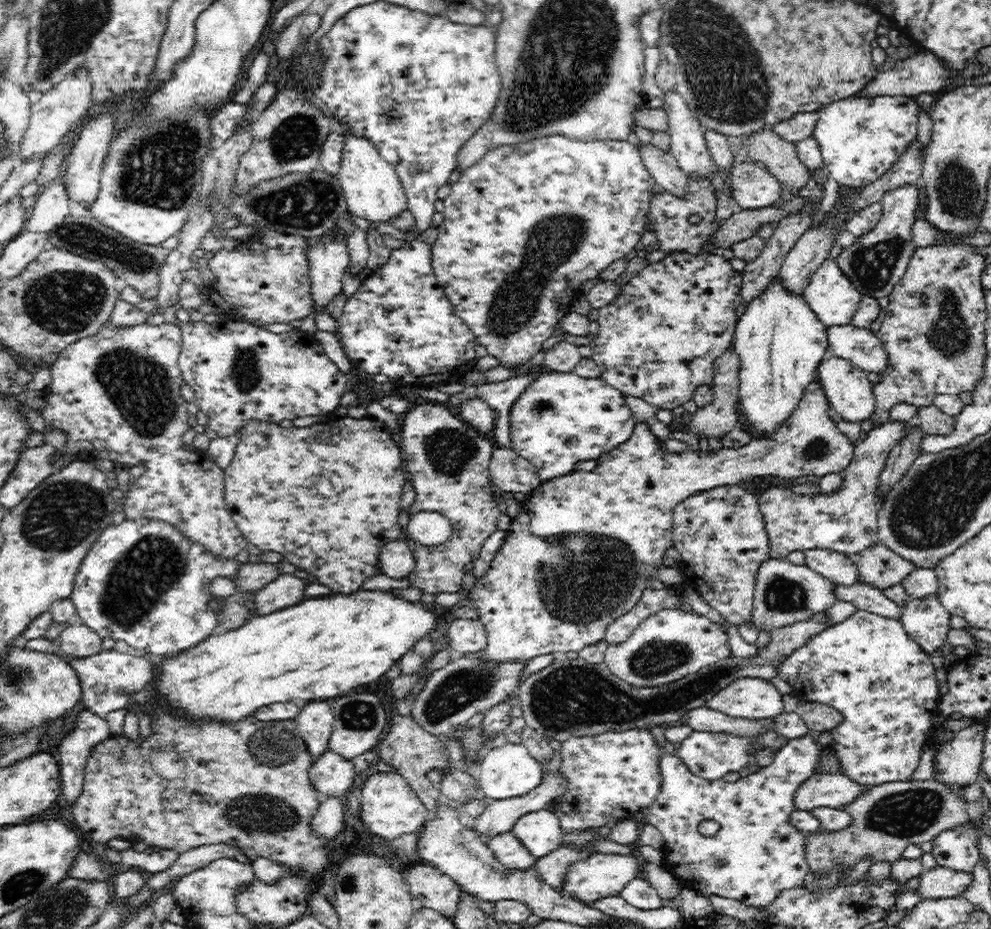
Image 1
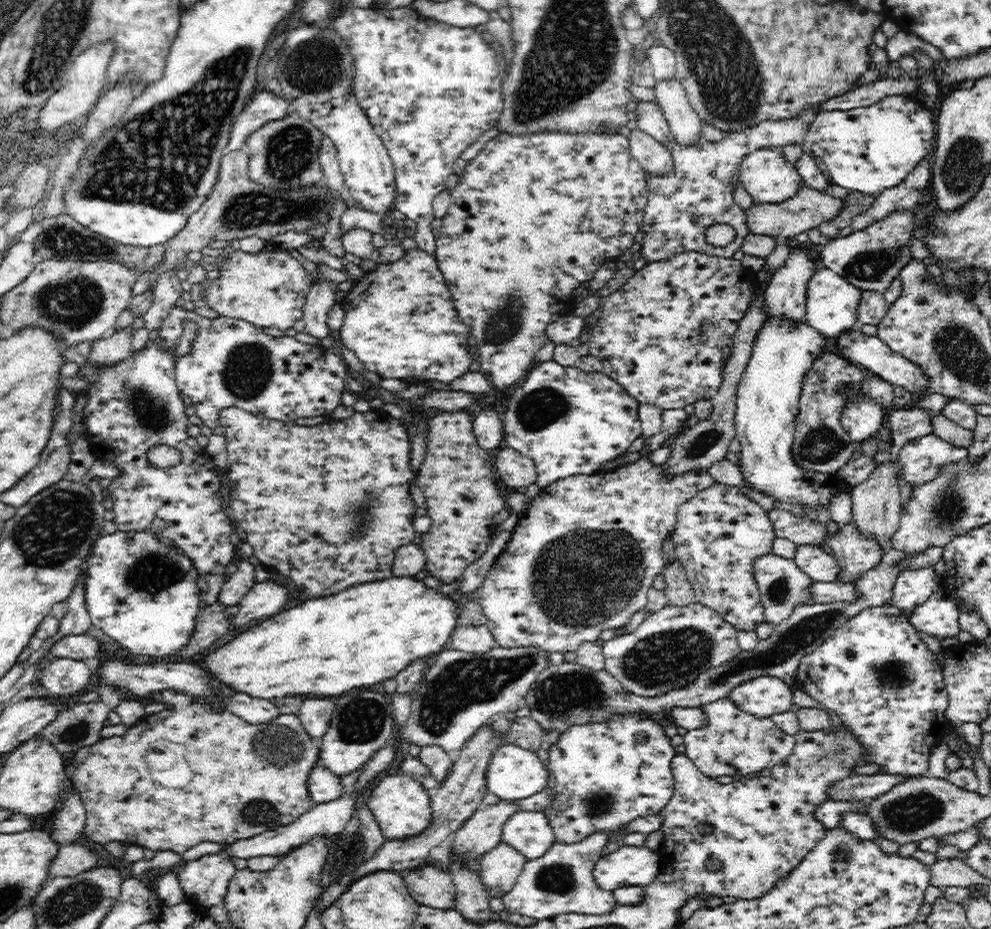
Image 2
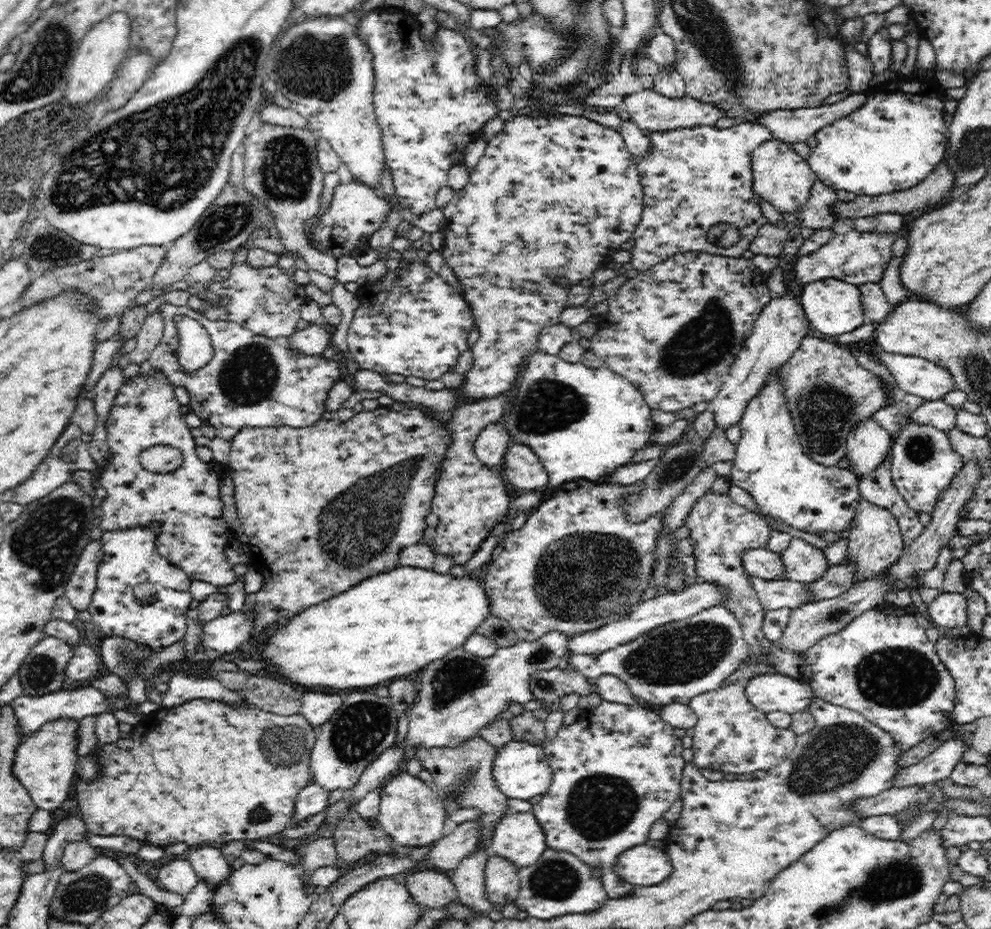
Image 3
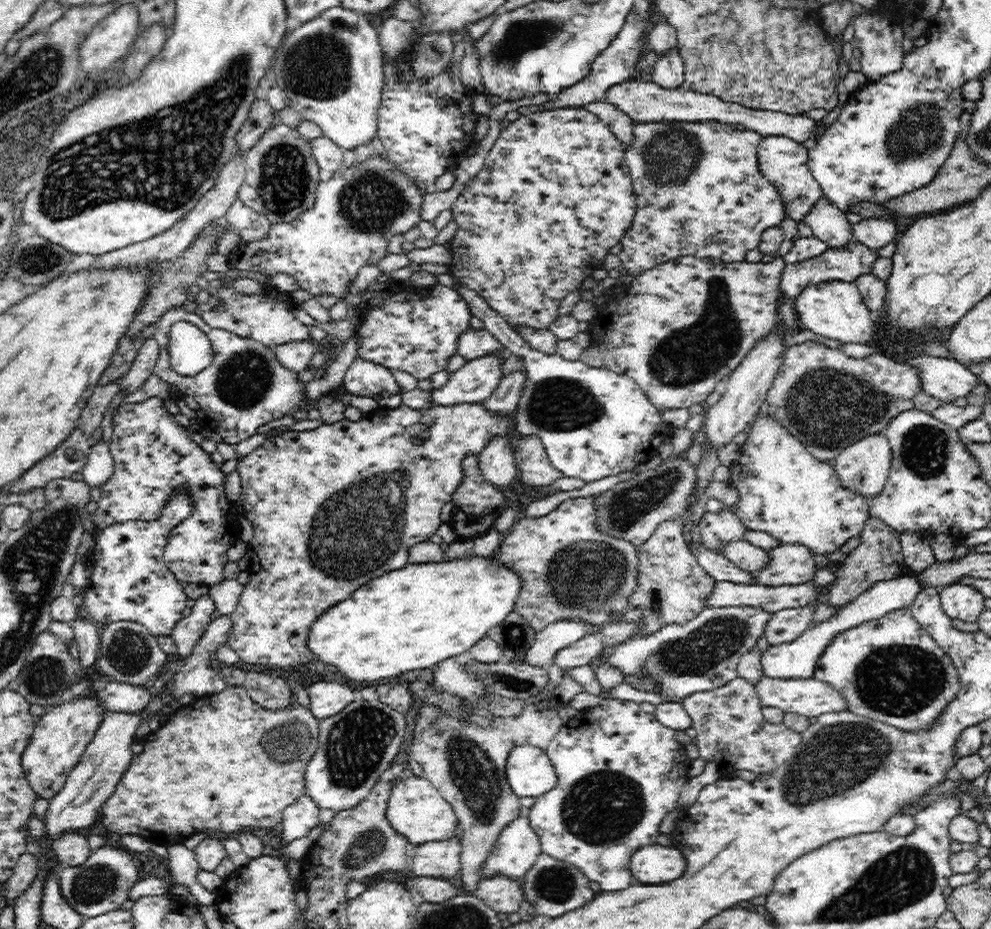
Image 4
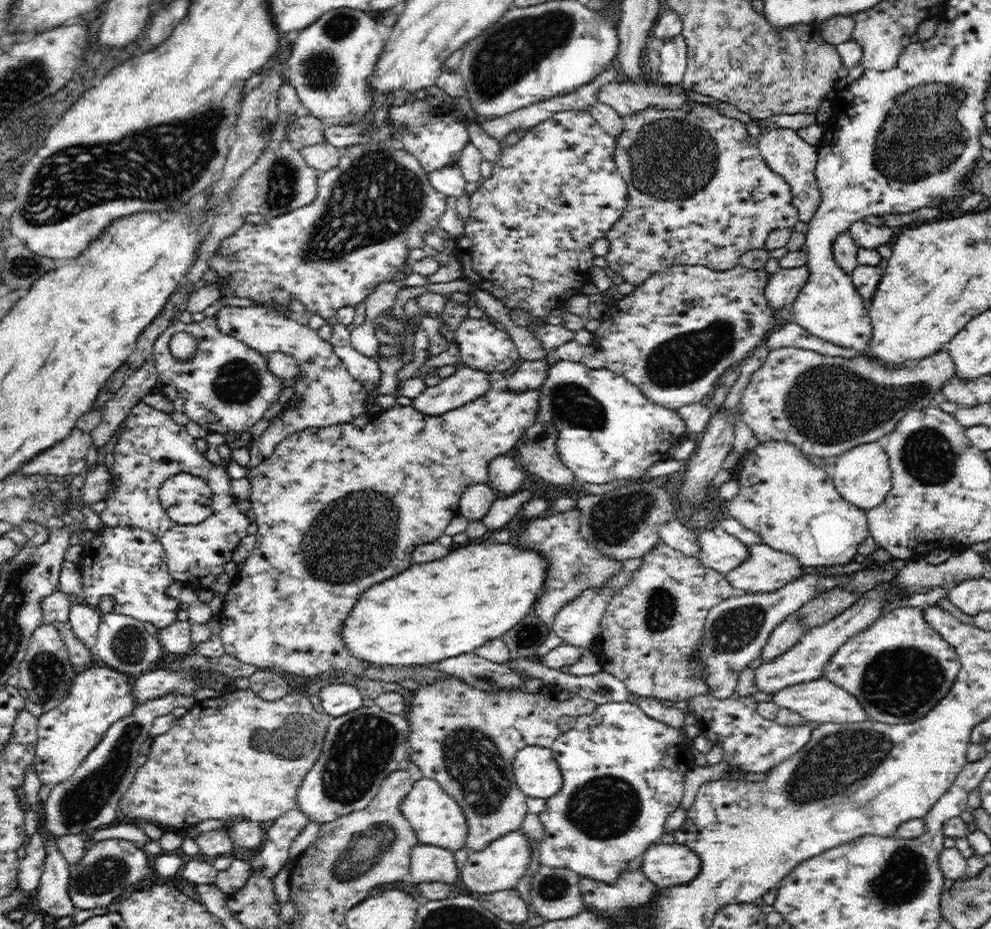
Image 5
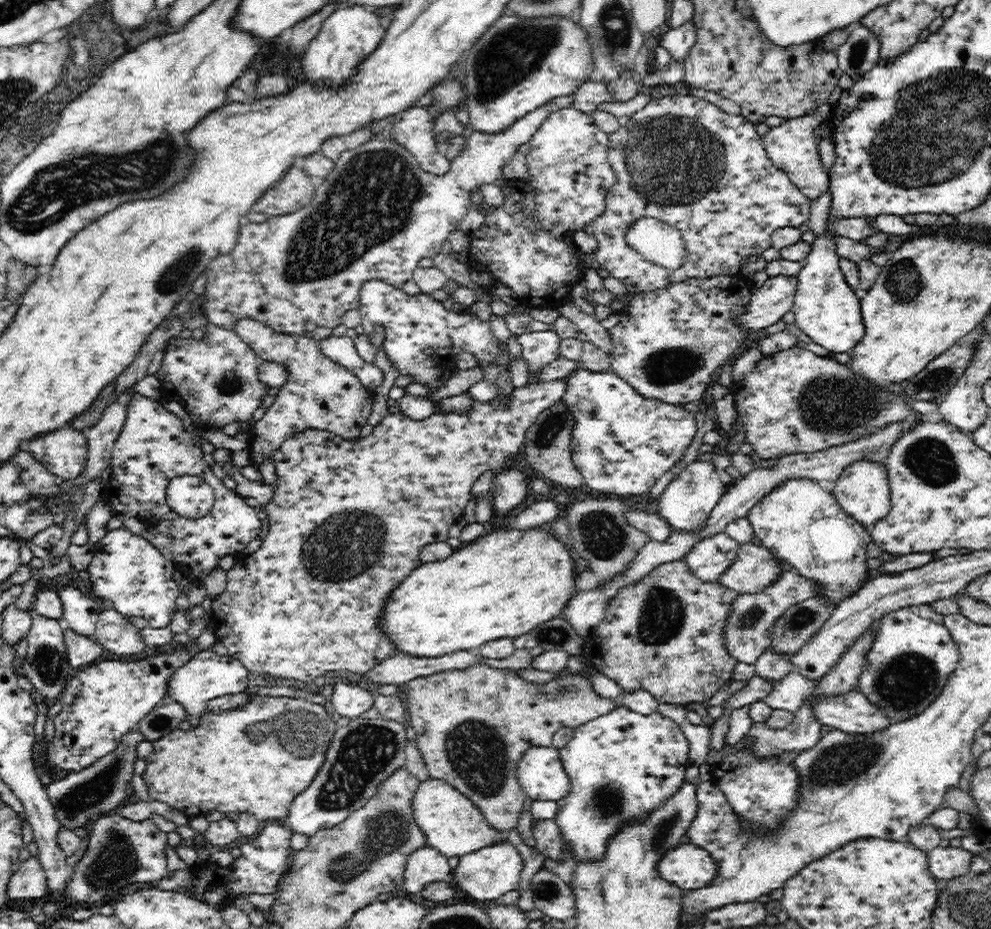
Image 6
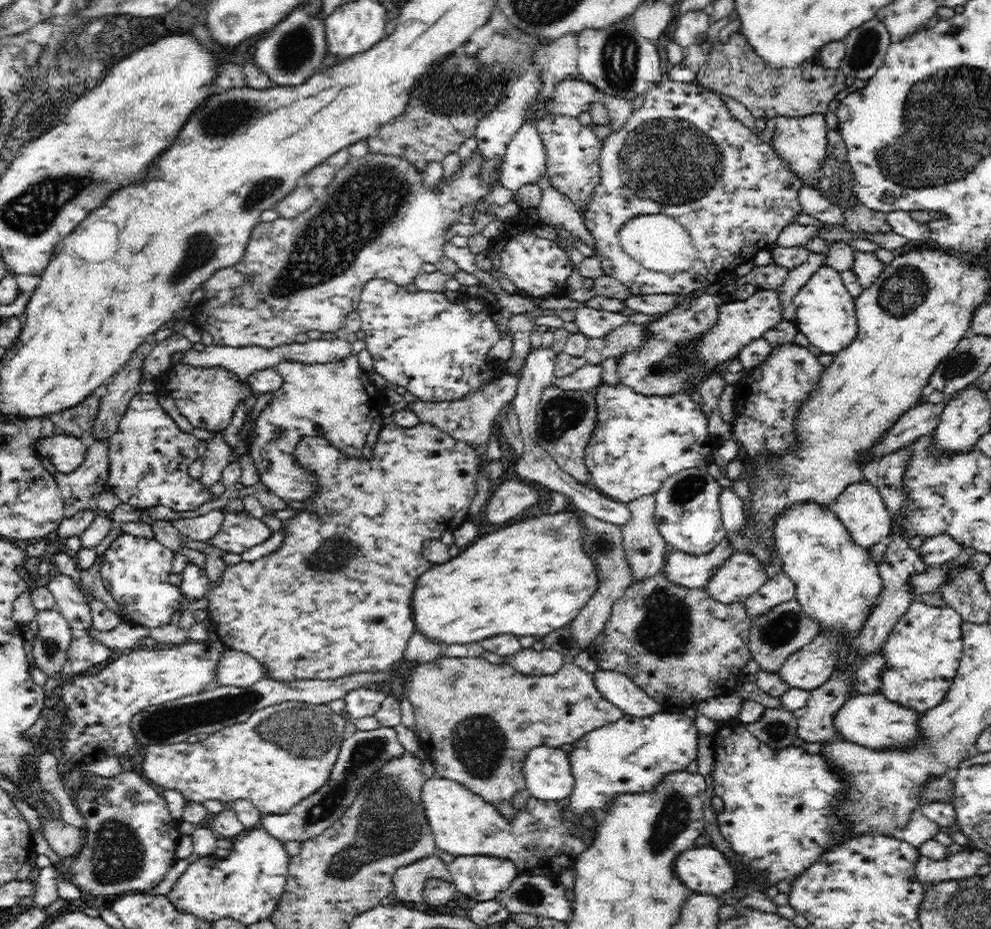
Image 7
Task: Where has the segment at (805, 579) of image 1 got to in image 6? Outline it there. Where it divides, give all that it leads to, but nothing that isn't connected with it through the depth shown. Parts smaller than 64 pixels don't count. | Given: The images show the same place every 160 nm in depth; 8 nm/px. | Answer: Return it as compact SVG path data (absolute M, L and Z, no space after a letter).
M725 531L703 538L683 556L683 562L702 581L714 582L739 554L739 546Z

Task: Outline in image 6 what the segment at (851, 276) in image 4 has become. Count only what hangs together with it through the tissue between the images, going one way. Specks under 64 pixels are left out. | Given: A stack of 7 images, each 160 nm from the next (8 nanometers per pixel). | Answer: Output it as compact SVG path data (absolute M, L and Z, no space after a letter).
M772 276L772 278L769 278L760 288L757 288L751 294L752 298L748 302L747 311L738 318L739 324L742 324L743 328L746 328L747 334L760 332L763 328L776 324L785 314L793 311L796 289L796 276Z

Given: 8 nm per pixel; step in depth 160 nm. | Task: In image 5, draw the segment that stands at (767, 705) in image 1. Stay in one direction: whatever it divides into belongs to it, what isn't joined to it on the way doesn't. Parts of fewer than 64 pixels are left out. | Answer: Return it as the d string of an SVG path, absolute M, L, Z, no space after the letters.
M823 678L812 680L808 683L789 685L779 692L770 694L769 698L779 708L792 710L800 714L806 721L820 723L820 725L825 723L851 724L870 720L856 697L845 692L842 688L838 688L830 680Z

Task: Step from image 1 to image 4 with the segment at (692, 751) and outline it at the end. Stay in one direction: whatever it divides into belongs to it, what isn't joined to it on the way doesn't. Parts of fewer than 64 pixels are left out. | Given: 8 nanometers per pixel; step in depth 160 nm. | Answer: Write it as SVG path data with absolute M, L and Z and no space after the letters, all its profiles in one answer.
M742 678L729 681L721 688L686 696L680 703L692 718L699 757L706 762L715 761L721 771L769 773L784 764L802 740L800 733L782 723L772 724L764 719L763 705L755 686Z

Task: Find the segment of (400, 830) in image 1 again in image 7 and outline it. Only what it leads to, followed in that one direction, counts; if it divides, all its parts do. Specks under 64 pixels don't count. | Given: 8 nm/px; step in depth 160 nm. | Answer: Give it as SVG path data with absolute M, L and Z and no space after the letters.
M433 777L426 780L422 793L421 803L424 814L429 822L437 850L449 852L457 856L498 856L511 860L519 871L519 876L546 876L557 879L562 874L562 868L573 868L573 865L581 852L584 852L586 842L574 829L564 821L563 808L556 801L547 801L529 798L521 810L517 810L513 818L504 818L498 814L496 808L486 804L486 800L480 800L474 792L468 788L456 784L454 780Z

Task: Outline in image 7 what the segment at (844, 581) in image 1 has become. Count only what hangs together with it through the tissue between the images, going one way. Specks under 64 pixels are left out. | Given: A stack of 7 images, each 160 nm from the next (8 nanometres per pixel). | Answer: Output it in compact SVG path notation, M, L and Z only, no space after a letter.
M750 550L733 552L712 574L705 586L714 600L722 604L743 602L754 594L767 580L763 561Z

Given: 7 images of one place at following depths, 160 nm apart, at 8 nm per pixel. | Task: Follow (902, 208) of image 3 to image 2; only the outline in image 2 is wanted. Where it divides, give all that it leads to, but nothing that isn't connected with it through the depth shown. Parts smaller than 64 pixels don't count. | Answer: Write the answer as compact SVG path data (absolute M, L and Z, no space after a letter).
M803 182L801 187L797 188L797 194L785 202L778 204L755 204L752 208L745 210L746 224L751 234L772 236L790 241L800 233L819 228L820 224L840 215L842 205L844 204L842 199L836 199L825 194L825 192L816 191L814 188L808 187L806 182Z

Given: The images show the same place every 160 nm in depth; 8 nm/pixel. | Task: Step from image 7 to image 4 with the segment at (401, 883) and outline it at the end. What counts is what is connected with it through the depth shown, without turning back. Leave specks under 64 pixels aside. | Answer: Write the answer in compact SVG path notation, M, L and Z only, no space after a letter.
M452 836L440 842L432 841L416 846L412 872L416 876L432 876L440 879L452 878L459 872L461 841Z

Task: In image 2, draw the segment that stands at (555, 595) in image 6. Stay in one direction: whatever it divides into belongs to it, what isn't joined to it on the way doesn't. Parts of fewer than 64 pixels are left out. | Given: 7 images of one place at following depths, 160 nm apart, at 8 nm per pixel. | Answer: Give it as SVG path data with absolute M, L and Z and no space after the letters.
M392 575L386 580L374 581L371 583L360 583L350 586L346 590L327 597L306 599L302 604L272 615L267 619L258 622L258 626L250 626L250 630L242 631L240 636L234 638L234 642L218 648L214 654L208 654L202 662L204 668L208 668L214 678L220 684L230 684L232 690L250 694L254 698L282 698L288 694L316 694L316 696L340 696L342 692L354 692L365 690L364 686L374 686L378 682L384 682L386 678L394 678L402 670L405 670L412 662L419 659L433 659L444 648L448 647L452 630L458 626L458 602L452 596L443 594L434 588L428 587L422 580L413 576L397 577Z

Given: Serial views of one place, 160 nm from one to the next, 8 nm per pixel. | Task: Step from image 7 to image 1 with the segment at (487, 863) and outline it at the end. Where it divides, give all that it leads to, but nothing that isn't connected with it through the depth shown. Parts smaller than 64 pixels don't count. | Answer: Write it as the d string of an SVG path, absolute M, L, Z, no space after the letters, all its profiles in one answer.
M551 810L527 812L517 819L511 831L535 858L556 850L564 834L559 817Z

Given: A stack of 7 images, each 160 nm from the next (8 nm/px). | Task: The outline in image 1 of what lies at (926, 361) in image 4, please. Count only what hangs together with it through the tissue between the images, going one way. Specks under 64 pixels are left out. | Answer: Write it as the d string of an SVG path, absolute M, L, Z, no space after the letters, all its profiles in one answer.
M852 324L836 325L827 328L828 350L834 352L834 356L849 360L854 366L868 372L884 372L888 365L888 353L884 349L884 343L877 334L872 333L868 328L858 328Z

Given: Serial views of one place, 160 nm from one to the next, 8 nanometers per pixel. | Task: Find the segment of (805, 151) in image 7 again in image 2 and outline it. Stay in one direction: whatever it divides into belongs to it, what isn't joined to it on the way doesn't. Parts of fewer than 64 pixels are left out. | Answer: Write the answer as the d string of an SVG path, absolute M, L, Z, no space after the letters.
M761 148L748 153L741 161L739 170L740 183L756 204L778 204L797 194L797 188L803 184L797 169L789 164L776 148Z

